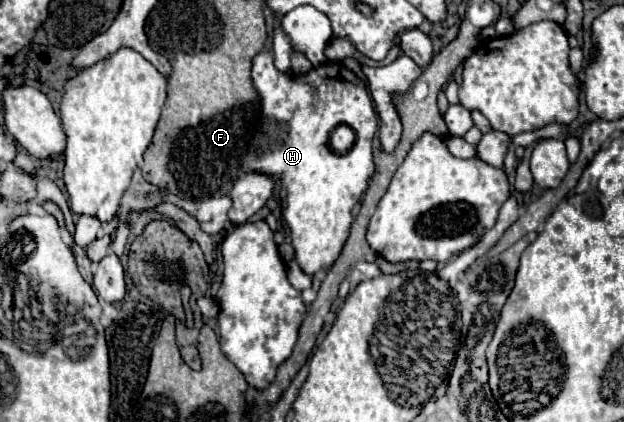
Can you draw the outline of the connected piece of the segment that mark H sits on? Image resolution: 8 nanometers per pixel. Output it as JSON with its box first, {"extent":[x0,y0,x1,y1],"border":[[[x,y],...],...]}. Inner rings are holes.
{"extent":[242,48,378,276],"border":[[[264,48],[252,58],[252,82],[262,104],[262,124],[260,132],[252,136],[246,156],[242,158],[242,170],[268,174],[282,184],[282,216],[290,228],[296,262],[308,276],[314,276],[316,272],[328,270],[334,264],[350,232],[350,212],[362,198],[372,176],[372,136],[378,128],[378,114],[374,110],[366,84],[342,62],[322,62],[306,74],[290,74],[280,72],[274,66],[274,52]],[[344,120],[350,120],[350,128],[356,132],[356,140],[346,154],[338,154],[330,148],[328,136],[338,124],[344,124]]]}

